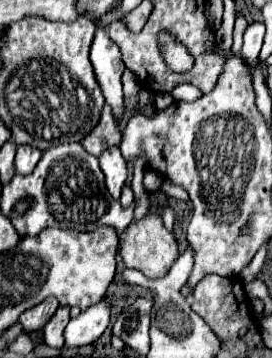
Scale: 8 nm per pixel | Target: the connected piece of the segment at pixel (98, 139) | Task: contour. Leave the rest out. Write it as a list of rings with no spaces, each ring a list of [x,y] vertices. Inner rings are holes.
[[[105,104],[97,127],[81,141],[81,145],[89,155],[99,157],[99,153],[103,153],[103,149],[119,145],[121,138],[121,131],[117,129],[115,119],[111,117],[111,107]]]

